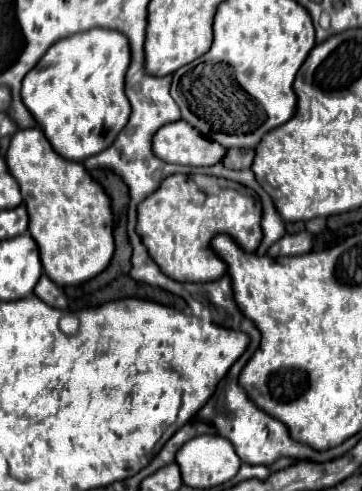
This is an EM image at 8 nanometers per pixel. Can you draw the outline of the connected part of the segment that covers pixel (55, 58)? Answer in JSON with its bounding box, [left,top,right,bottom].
[21,29,129,161]

